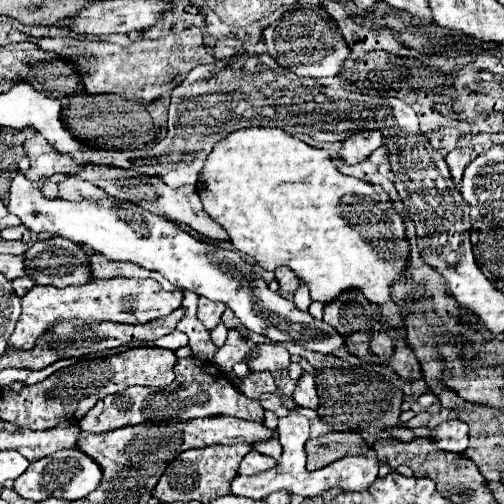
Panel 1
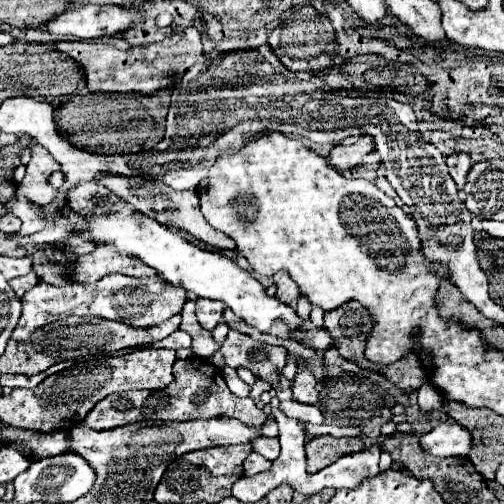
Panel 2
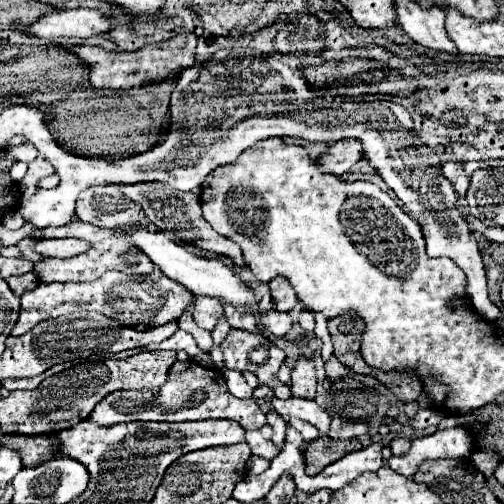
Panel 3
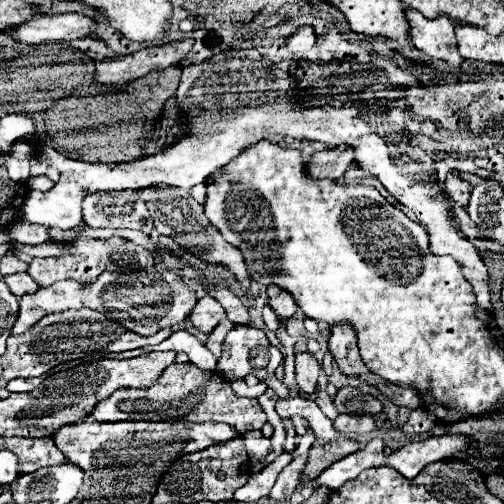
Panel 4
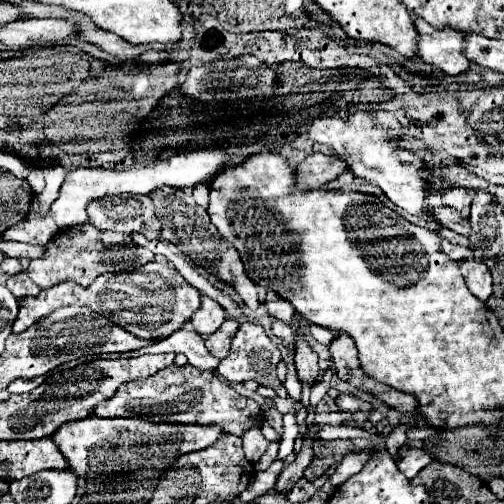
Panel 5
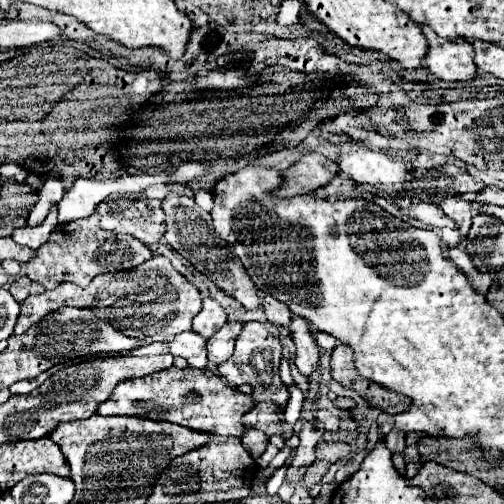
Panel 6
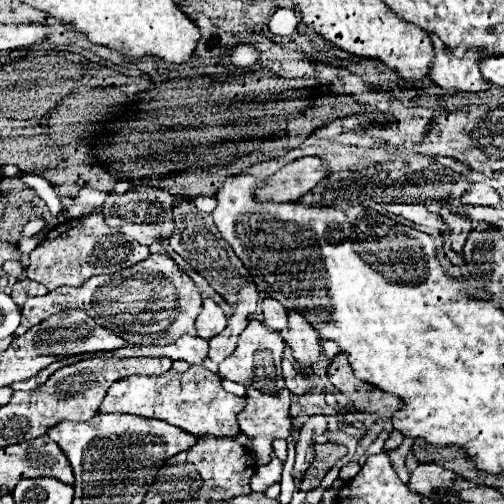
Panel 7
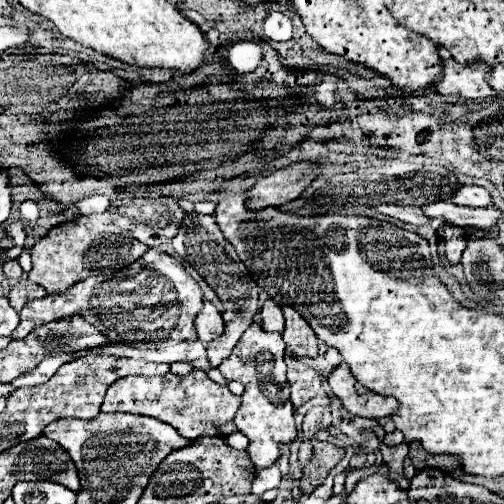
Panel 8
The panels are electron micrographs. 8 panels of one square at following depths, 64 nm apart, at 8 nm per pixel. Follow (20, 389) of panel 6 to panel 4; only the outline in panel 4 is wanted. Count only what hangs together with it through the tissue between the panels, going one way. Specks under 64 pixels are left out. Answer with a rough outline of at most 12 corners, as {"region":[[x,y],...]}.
{"region":[[16,378],[8,382],[8,392],[30,392],[42,378]]}

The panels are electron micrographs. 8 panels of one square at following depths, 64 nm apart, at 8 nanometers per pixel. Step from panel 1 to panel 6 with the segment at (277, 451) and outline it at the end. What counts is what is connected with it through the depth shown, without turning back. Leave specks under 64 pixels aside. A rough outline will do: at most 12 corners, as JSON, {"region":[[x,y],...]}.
{"region":[[244,432],[242,444],[256,460],[268,440],[260,432]]}

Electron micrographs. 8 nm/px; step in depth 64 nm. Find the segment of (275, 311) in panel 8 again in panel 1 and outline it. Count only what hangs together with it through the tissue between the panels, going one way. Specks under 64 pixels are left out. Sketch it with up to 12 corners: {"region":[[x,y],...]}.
{"region":[[278,268],[276,280],[282,296],[292,296],[300,286],[290,268]]}

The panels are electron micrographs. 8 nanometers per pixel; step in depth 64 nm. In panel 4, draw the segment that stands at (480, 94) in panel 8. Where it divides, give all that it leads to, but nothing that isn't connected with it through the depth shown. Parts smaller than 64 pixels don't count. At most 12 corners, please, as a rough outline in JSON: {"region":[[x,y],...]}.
{"region":[[406,10],[414,48],[462,66],[452,20],[428,20]]}

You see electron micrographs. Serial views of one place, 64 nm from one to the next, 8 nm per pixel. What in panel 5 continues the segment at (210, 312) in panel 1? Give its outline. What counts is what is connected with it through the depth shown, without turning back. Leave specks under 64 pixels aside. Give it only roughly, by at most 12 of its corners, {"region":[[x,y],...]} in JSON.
{"region":[[208,296],[192,316],[200,336],[214,334],[226,320],[226,310]]}

